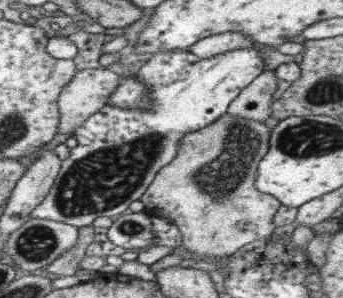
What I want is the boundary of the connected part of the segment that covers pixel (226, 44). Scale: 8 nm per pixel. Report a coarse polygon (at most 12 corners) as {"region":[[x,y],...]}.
{"region":[[225,32],[195,42],[187,51],[211,58],[251,48],[243,34]]}

